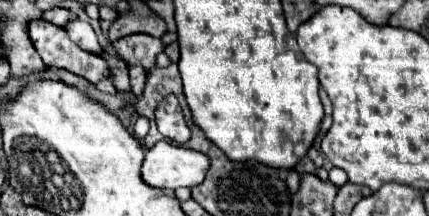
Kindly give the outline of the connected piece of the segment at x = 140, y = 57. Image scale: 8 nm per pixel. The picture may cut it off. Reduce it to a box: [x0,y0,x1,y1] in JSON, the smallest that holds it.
[112,33,164,71]

